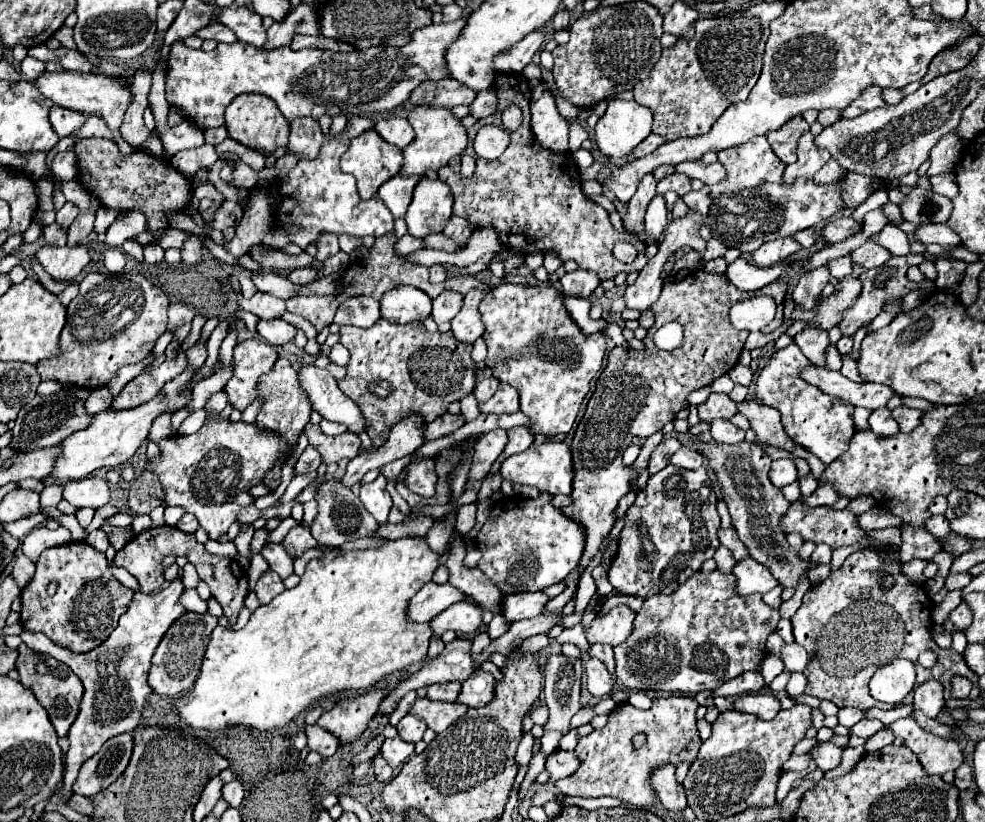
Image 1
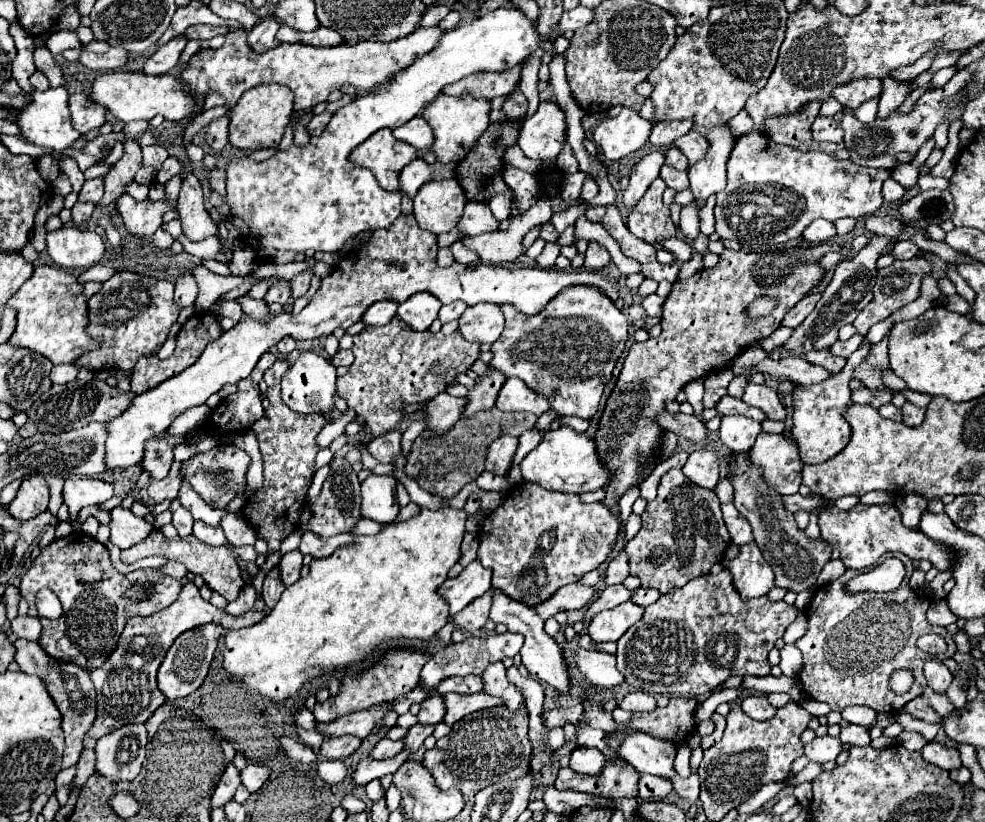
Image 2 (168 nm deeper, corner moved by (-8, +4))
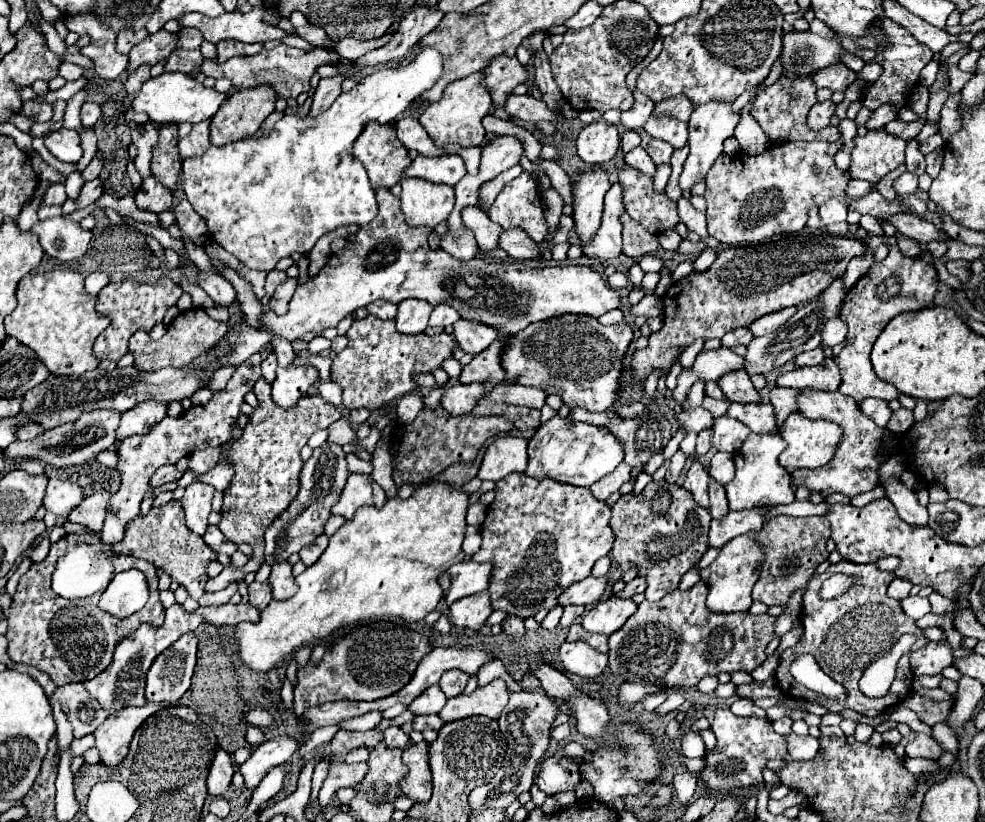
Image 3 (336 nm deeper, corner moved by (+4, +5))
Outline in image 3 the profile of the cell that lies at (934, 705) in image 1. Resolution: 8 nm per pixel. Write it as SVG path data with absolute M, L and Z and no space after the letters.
M945 640L929 642L917 652L911 652L911 668L915 676L921 676L921 674L935 676L945 666L951 666L951 664L953 664L953 648Z

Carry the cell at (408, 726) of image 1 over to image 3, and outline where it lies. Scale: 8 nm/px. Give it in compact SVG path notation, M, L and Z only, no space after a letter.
M433 684L411 702L409 710L415 714L437 714L445 706L445 702L447 702L447 698L443 696L439 684Z

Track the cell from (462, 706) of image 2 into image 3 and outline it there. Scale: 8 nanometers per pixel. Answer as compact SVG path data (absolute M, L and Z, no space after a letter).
M497 678L483 688L477 688L471 696L461 694L457 698L449 698L447 704L441 708L439 716L445 722L461 720L467 716L487 716L491 720L499 720L507 702L509 702L509 690L505 686L505 680Z

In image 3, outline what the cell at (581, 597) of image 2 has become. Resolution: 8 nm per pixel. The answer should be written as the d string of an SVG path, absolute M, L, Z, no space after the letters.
M587 576L585 580L571 584L563 594L561 594L561 604L559 606L569 606L569 604L581 604L589 606L597 602L603 592L609 586L609 576Z

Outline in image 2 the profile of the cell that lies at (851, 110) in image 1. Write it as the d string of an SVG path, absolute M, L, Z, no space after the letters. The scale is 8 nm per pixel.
M863 77L851 81L849 85L839 85L837 89L833 89L833 97L851 111L855 111L861 103L879 95L881 95L881 79L875 77Z

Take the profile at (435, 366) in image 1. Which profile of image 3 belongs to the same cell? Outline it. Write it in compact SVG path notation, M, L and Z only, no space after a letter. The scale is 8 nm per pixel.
M367 316L363 320L355 320L347 332L349 344L333 358L331 380L343 388L343 406L377 410L383 404L389 404L403 394L415 390L415 382L411 374L415 372L431 372L441 366L445 358L451 356L453 338L449 334L401 334L395 330L393 320L379 320L375 316Z

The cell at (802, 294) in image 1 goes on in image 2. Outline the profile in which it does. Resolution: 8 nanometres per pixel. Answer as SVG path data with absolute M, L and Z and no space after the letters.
M817 291L805 295L805 297L783 317L781 325L787 325L787 327L797 327L797 325L801 325L801 321L815 309L815 303L817 303L819 299L821 299L821 293L817 293Z

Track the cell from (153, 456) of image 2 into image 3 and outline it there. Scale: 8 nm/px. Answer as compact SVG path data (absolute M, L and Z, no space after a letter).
M253 354L249 360L245 360L235 374L229 378L227 386L221 392L213 392L213 398L205 406L193 406L191 410L183 412L179 418L163 418L159 424L155 424L147 434L143 436L129 436L117 446L117 472L121 474L123 482L117 494L111 496L109 502L109 514L105 520L105 526L101 530L105 544L115 544L121 540L125 532L125 524L133 520L133 516L139 514L139 504L149 488L149 480L155 474L157 468L165 464L177 464L179 458L189 456L197 450L205 450L209 446L223 446L231 436L231 424L239 416L239 406L243 404L243 398L247 392L253 390L255 382L261 378L261 354Z

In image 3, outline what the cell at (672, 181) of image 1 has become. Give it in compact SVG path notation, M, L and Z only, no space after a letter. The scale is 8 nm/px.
M637 146L631 152L627 152L625 154L625 162L633 164L633 168L637 168L639 172L643 172L647 176L655 176L655 164L653 164L651 156L645 152L643 146Z

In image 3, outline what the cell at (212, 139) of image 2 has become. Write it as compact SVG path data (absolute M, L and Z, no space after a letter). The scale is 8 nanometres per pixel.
M209 120L193 124L193 130L189 136L179 140L179 154L181 158L189 156L203 156L209 150Z

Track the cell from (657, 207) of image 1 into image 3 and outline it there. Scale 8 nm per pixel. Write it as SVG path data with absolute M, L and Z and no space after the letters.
M659 164L657 166L657 172L653 176L655 180L655 190L665 190L665 184L669 180L669 174L671 174L671 166L669 164Z

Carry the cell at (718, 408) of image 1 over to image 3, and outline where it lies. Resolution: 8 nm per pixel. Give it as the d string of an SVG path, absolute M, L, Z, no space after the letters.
M757 402L757 404L731 404L727 416L743 422L755 434L777 434L777 418L771 402Z

